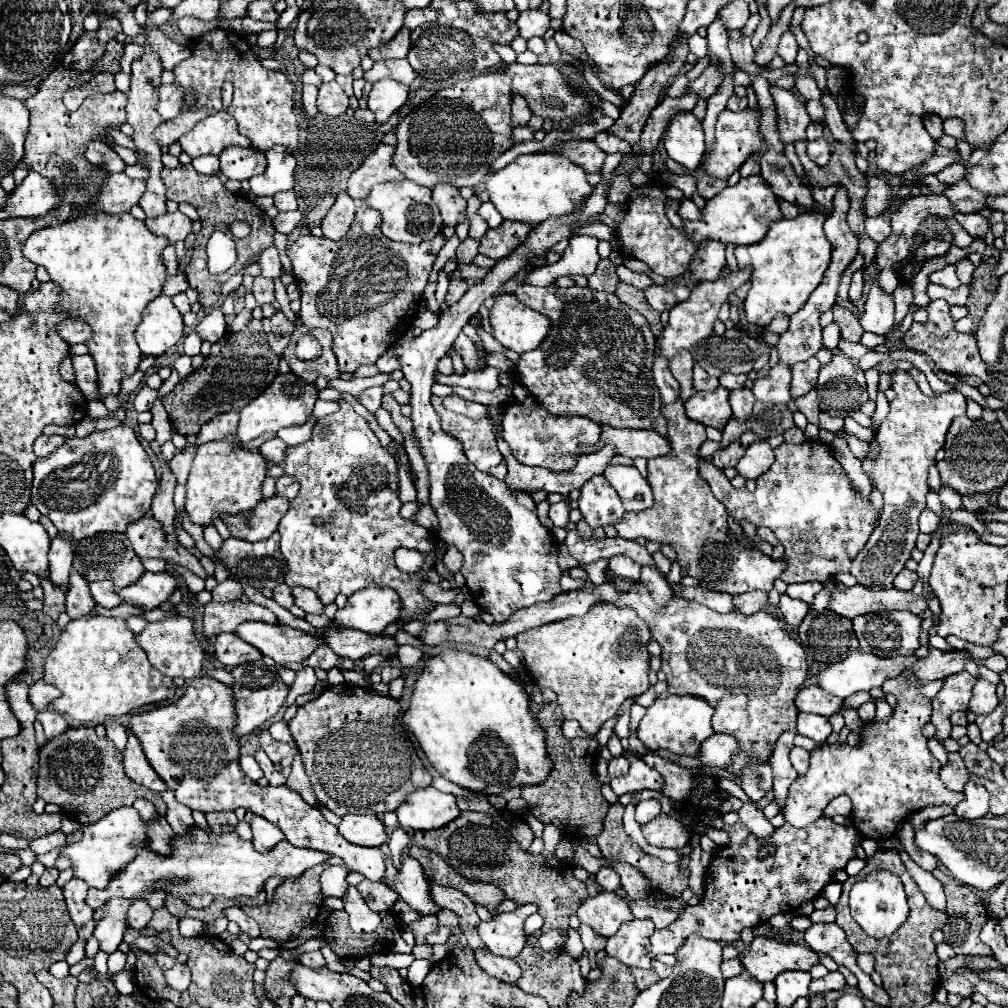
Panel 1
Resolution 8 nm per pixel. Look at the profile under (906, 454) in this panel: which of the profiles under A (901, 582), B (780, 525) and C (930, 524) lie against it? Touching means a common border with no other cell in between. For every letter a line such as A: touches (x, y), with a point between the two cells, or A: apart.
A: touches (895, 577)
B: touches (863, 546)
C: touches (918, 519)

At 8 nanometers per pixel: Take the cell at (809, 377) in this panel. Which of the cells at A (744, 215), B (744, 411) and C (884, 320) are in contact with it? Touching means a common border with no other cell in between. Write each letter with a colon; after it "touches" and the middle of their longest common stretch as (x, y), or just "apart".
A: apart
B: apart
C: apart

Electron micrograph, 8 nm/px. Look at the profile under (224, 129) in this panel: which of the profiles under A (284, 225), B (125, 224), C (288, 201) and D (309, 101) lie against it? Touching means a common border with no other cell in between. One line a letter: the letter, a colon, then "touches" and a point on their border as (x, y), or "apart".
A: apart
B: apart
C: apart
D: apart

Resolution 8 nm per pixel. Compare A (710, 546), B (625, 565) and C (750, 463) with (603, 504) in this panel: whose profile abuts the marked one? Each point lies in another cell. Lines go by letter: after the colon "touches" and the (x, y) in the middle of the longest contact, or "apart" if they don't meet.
A: touches (622, 519)
B: apart
C: apart

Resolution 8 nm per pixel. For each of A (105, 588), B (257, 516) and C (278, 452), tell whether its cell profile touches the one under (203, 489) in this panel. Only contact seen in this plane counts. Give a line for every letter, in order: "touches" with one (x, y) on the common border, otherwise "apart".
A: apart
B: touches (241, 512)
C: touches (262, 455)

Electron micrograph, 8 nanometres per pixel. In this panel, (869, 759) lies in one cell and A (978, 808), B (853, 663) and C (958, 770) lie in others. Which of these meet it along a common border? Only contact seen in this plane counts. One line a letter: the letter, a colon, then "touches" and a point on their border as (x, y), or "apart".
A: touches (961, 800)
B: touches (895, 675)
C: touches (946, 785)

